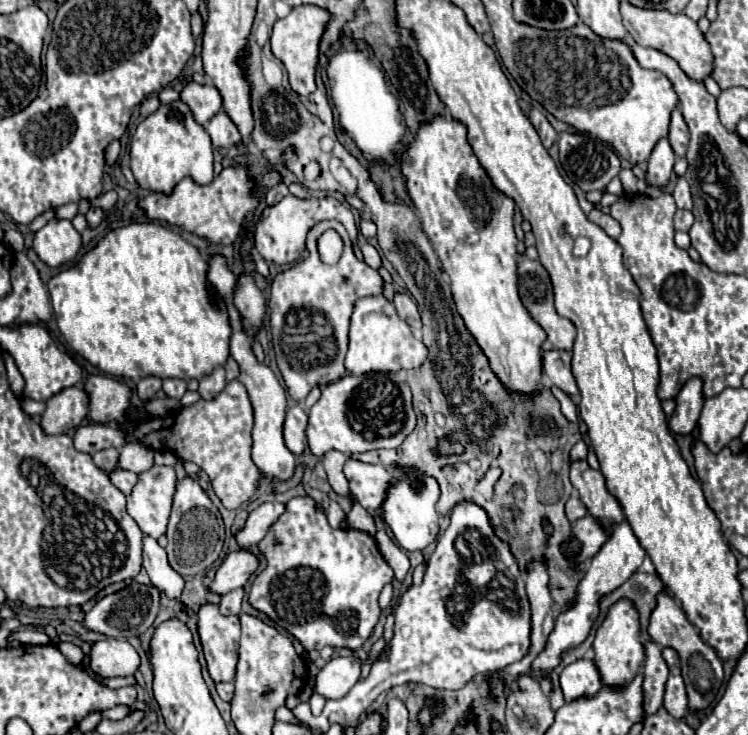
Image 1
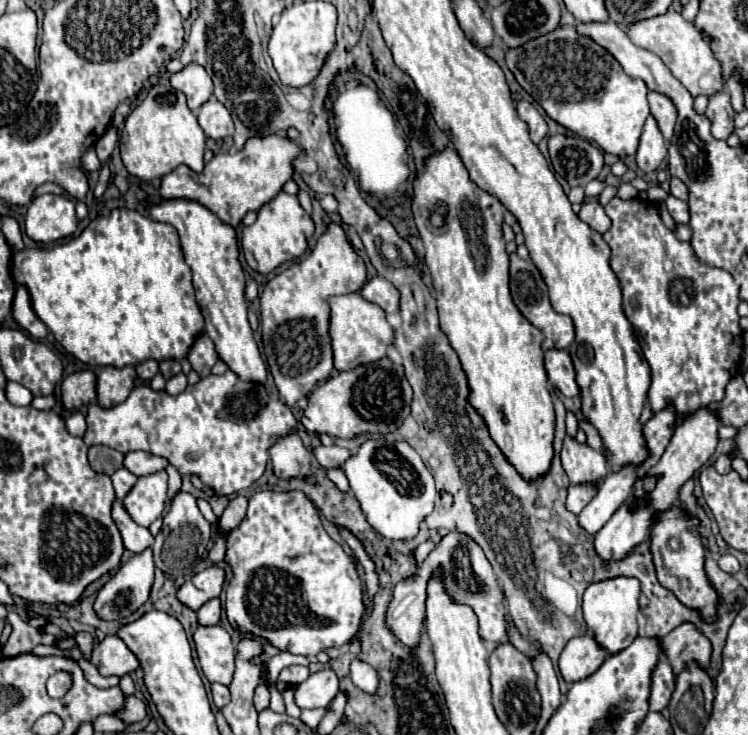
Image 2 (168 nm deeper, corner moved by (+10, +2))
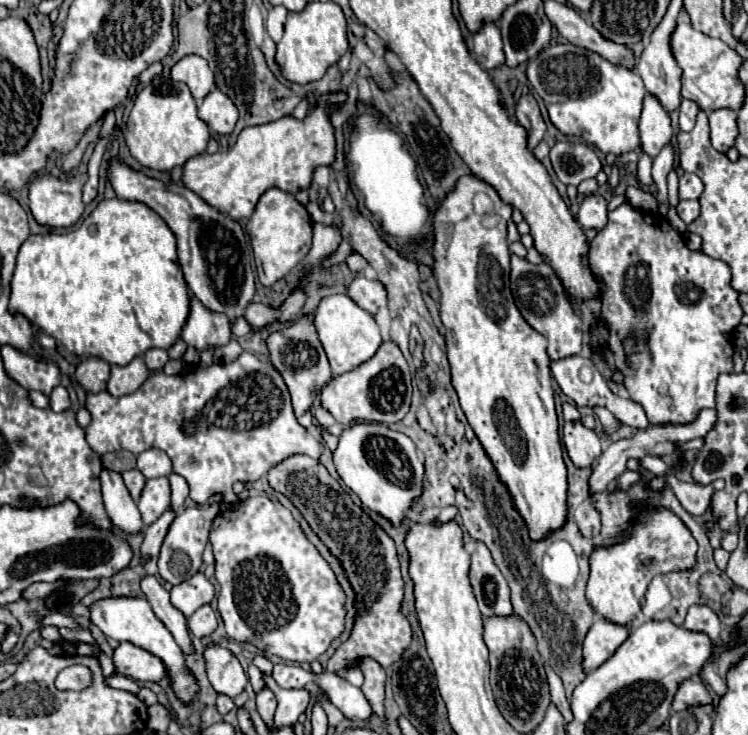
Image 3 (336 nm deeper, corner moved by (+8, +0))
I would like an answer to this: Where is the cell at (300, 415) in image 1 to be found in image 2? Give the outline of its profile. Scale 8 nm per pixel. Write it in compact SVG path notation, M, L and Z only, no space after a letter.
M289 432L281 436L271 446L273 472L277 478L293 478L293 476L309 476L311 474L311 454L303 446L297 432Z

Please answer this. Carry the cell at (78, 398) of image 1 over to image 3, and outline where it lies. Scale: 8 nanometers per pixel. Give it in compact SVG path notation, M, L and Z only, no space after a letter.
M89 356L85 358L79 366L77 366L77 372L75 372L75 378L77 382L87 390L87 392L101 392L105 390L107 386L107 380L109 380L109 370L111 366L101 360L101 358L95 358L95 356Z

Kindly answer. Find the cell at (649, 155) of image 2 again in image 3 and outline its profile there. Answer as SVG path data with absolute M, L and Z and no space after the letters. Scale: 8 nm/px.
M647 94L643 100L643 112L641 112L641 120L639 120L639 136L641 136L643 150L651 158L655 158L659 154L659 150L673 136L669 112L651 94Z

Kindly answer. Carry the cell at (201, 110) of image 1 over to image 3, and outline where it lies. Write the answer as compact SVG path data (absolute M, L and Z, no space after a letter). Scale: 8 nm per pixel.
M185 56L171 68L171 78L177 82L185 82L197 100L197 104L203 102L203 98L215 88L213 72L209 64L201 56Z

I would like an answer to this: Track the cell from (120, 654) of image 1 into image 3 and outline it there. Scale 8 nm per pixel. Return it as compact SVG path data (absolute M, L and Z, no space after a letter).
M131 642L119 644L113 654L113 662L119 674L137 682L161 682L167 678L167 668L163 660Z

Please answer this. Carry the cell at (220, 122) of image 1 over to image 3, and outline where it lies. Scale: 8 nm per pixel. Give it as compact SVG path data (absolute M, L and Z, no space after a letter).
M219 88L209 92L199 106L199 118L217 134L231 134L237 122L237 108L233 100Z

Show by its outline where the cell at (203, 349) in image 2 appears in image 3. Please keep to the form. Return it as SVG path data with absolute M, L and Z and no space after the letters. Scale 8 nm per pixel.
M189 292L189 316L181 330L181 338L197 350L221 346L231 340L231 322L221 312L211 312L207 306L199 304L193 292Z

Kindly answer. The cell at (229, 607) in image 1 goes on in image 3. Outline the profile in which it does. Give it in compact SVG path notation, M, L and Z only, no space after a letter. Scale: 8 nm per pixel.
M205 604L187 620L187 624L189 624L189 630L195 638L205 638L215 632L217 618L215 618L215 612L211 610L211 606Z

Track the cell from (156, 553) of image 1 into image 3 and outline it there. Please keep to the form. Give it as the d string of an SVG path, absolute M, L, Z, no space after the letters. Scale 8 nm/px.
M103 468L99 474L101 480L101 494L105 512L111 518L115 526L119 526L123 532L139 532L143 528L137 504L129 496L123 478L119 472Z

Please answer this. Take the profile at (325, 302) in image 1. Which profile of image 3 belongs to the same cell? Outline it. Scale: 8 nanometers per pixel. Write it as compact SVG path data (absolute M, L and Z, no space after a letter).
M313 316L301 318L297 322L291 322L283 330L273 332L267 338L267 346L269 346L273 366L281 372L281 376L283 376L283 380L291 392L293 410L295 410L295 416L299 418L311 408L319 388L323 388L331 380L331 368L329 368L325 350L317 338L317 332L313 326Z

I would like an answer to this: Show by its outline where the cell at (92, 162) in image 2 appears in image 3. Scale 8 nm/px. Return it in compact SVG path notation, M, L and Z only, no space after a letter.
M87 173L61 180L53 174L39 174L29 182L29 208L35 220L51 228L73 226L83 214L81 190Z

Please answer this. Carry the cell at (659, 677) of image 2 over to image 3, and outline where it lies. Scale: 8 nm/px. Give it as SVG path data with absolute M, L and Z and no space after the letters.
M685 680L675 694L671 710L681 712L695 704L713 704L713 698L709 696L709 692L701 680Z

